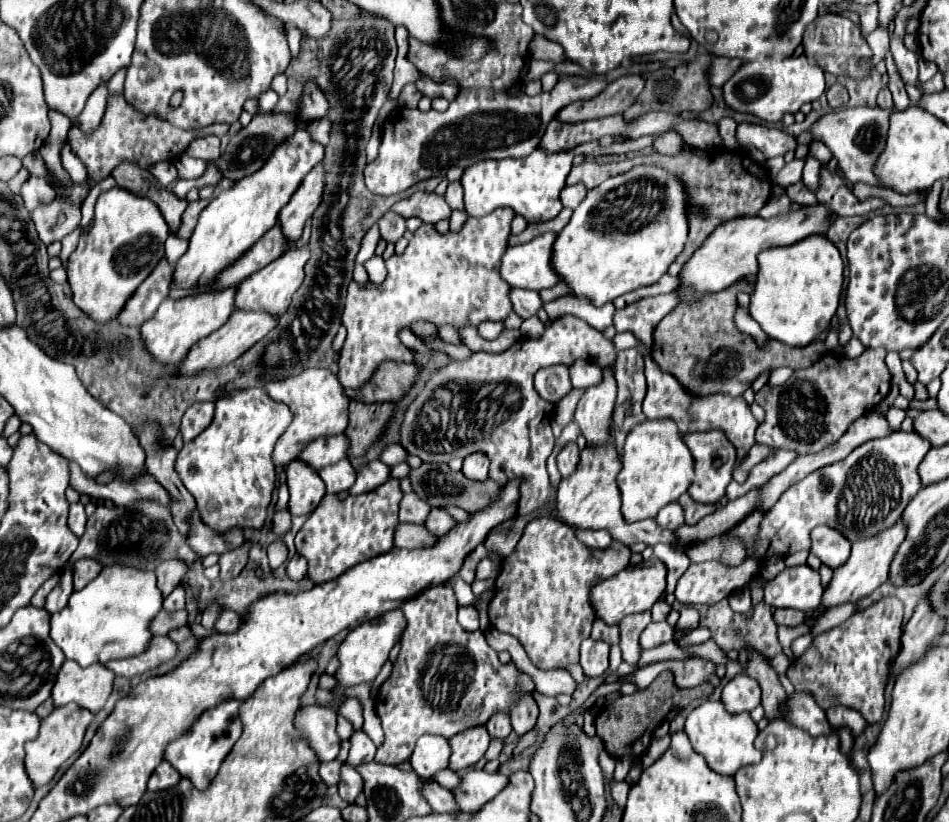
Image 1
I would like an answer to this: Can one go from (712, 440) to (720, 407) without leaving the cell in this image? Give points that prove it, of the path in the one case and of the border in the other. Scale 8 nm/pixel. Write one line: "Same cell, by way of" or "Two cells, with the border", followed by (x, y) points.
Two cells, with the border (684, 434), (717, 429), (723, 430), (729, 441), (736, 447), (738, 462)

